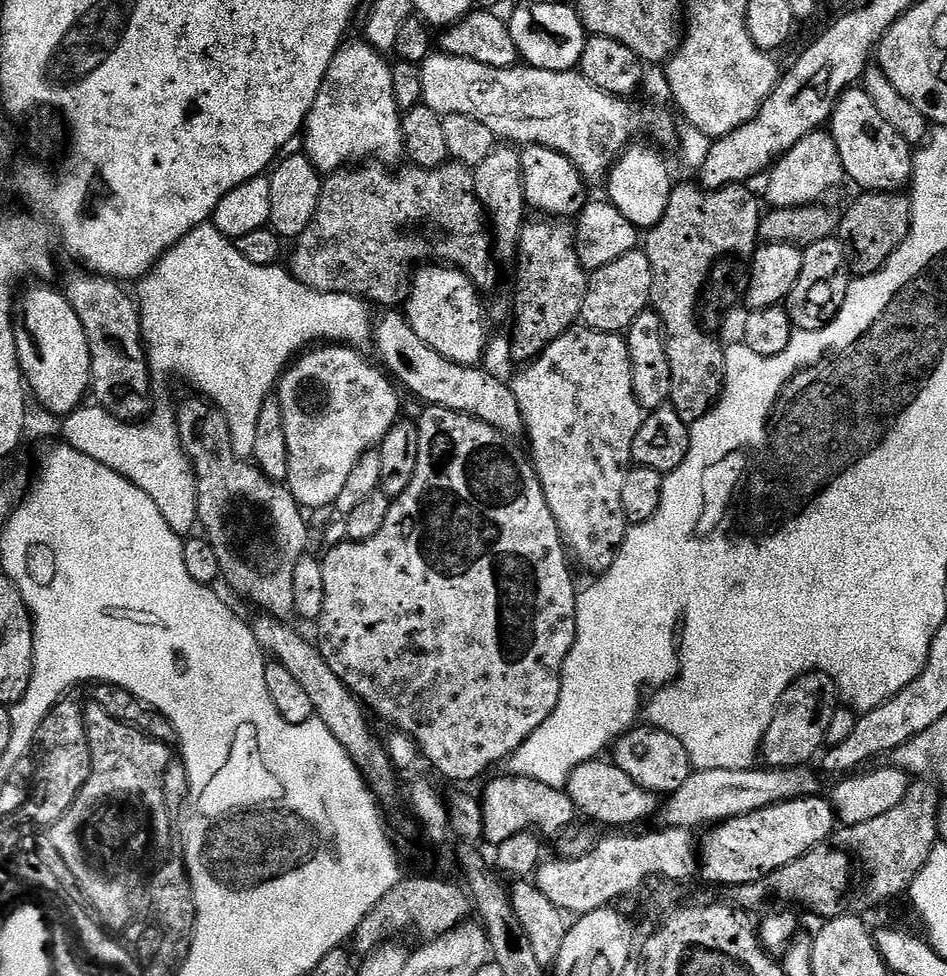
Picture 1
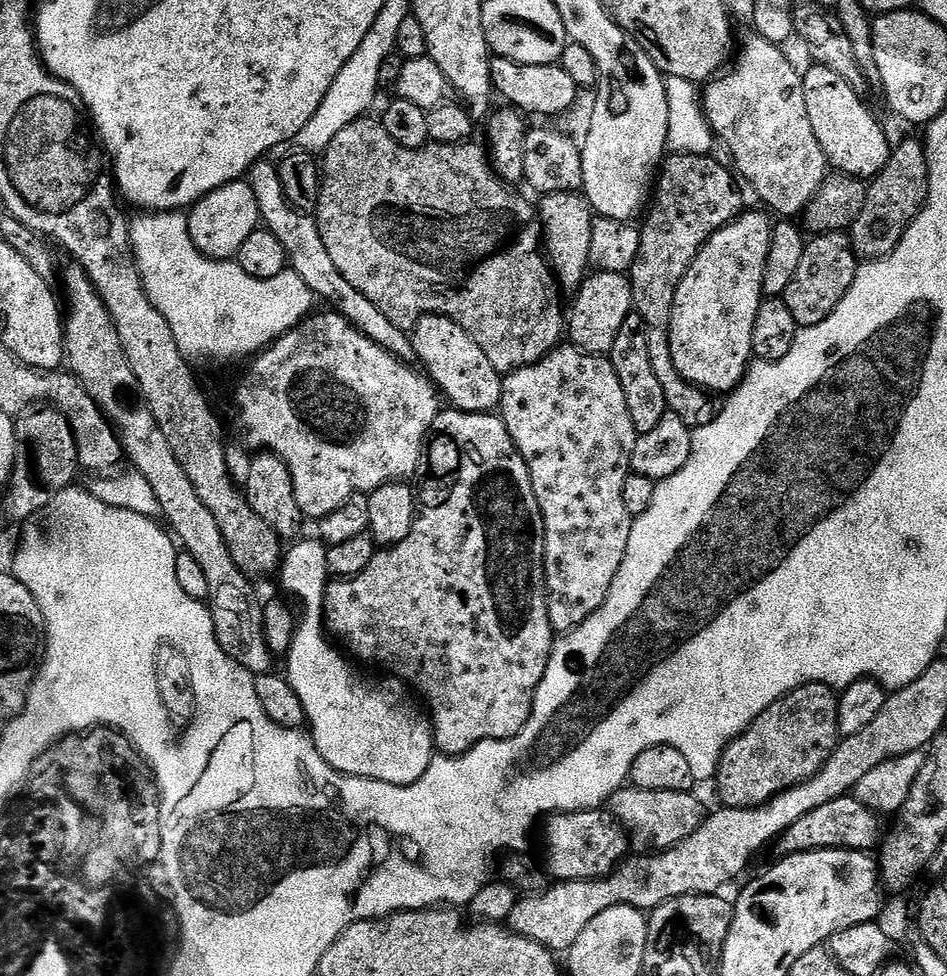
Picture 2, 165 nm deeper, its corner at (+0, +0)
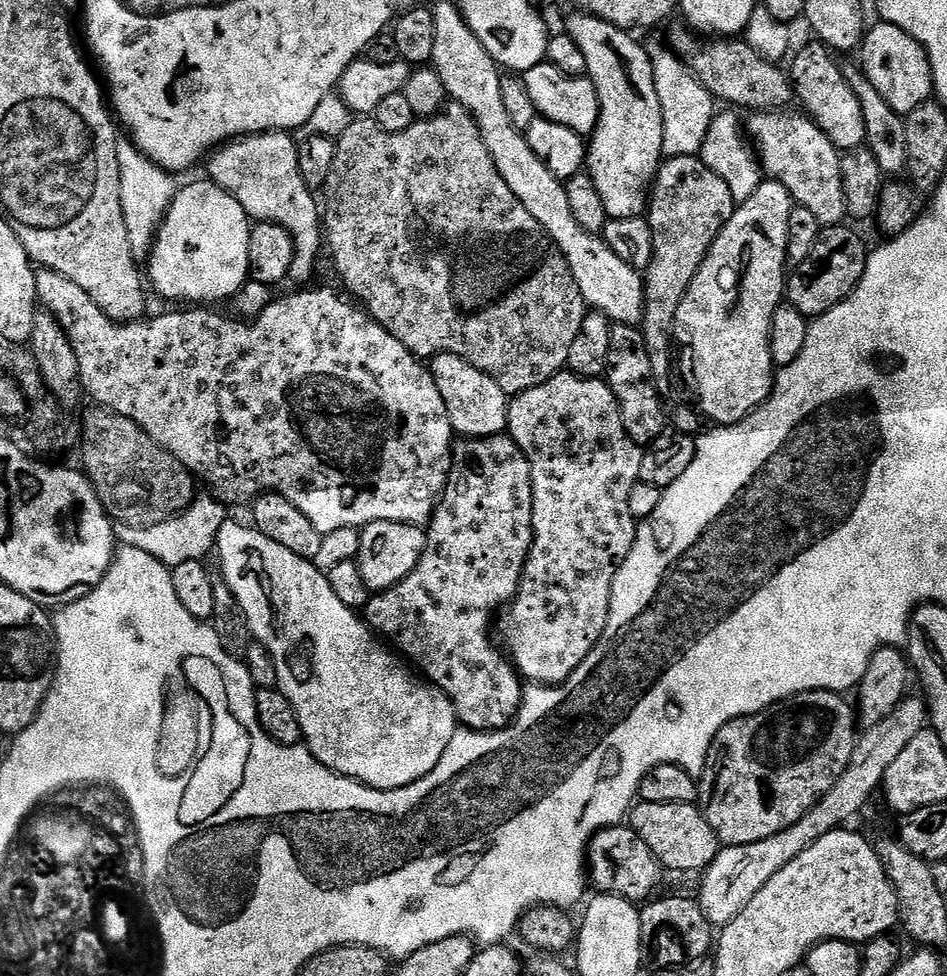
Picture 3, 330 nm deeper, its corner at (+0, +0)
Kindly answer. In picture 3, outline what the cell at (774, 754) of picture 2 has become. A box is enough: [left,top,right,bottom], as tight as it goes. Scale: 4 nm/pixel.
[698,692,858,846]

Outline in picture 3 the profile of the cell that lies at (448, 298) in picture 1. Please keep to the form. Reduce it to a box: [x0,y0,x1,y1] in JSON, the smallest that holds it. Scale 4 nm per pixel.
[430,352,510,440]

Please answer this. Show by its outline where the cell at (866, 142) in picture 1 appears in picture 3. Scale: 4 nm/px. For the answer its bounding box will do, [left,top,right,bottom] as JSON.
[790,42,866,150]

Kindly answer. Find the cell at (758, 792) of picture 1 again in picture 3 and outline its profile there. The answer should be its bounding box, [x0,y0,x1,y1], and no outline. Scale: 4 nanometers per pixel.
[630,802,722,872]

